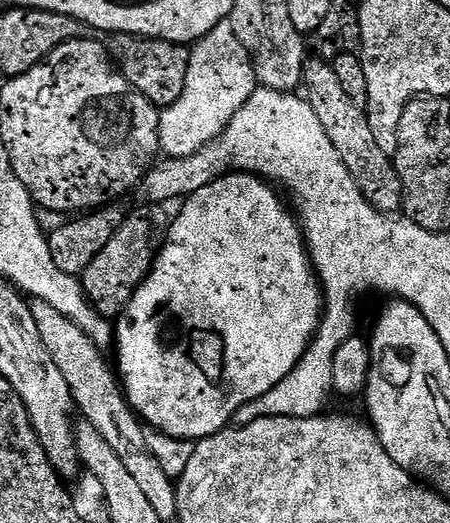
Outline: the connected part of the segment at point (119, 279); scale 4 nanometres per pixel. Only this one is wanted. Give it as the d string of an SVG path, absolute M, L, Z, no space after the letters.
M133 216L122 219L117 227L117 233L108 240L103 246L103 250L94 260L86 266L79 279L82 288L85 289L85 295L88 296L93 309L100 312L106 318L116 318L124 312L135 290L144 282L145 277L149 275L149 269L155 263L155 244L153 248L153 220L149 216Z

